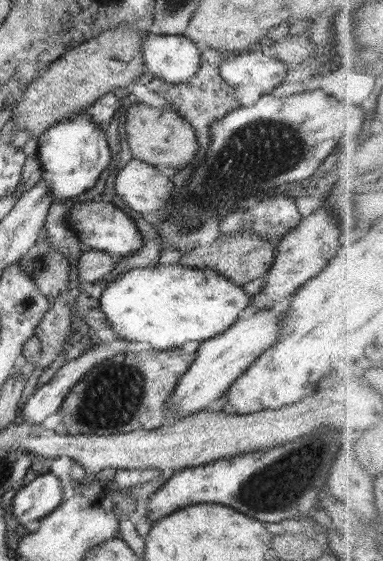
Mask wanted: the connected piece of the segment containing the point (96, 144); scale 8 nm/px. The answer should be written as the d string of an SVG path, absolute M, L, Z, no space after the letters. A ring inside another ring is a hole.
M87 113L73 115L73 119L61 119L61 123L45 131L39 137L36 153L43 169L42 179L47 181L53 201L71 200L71 197L91 189L111 163L106 134L98 129Z

